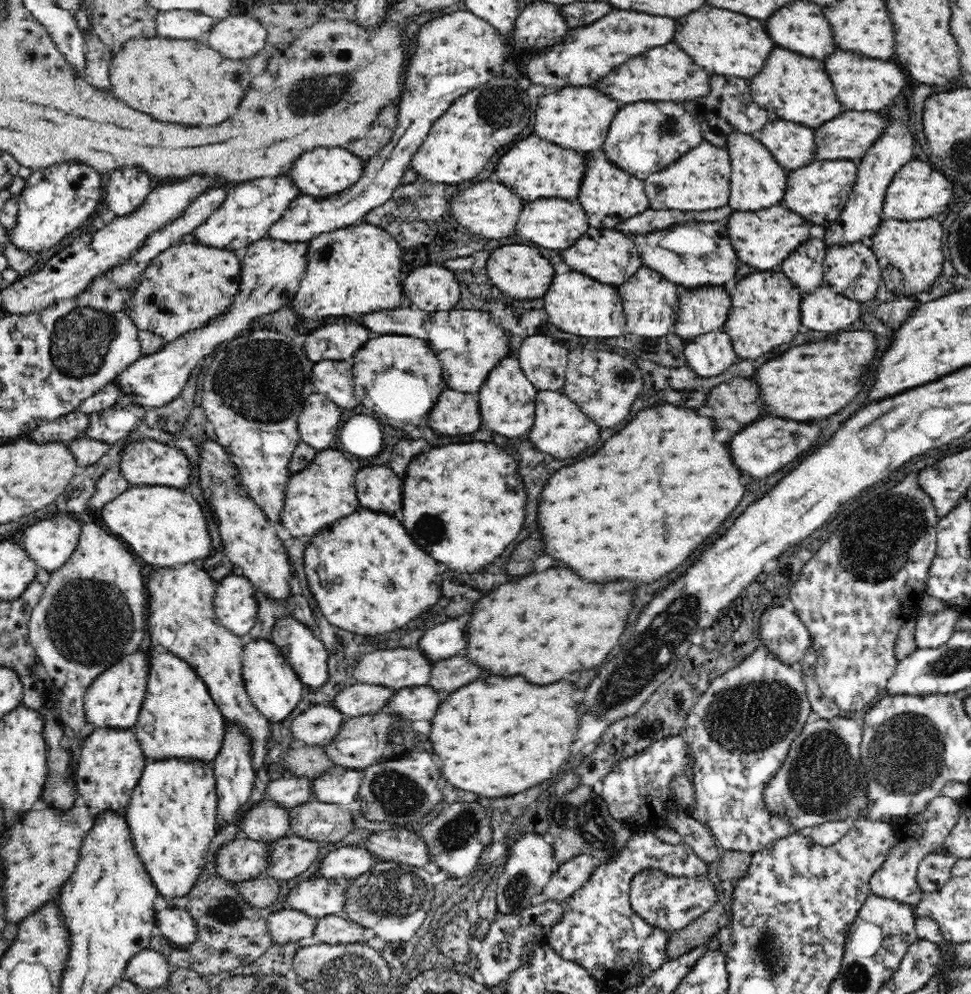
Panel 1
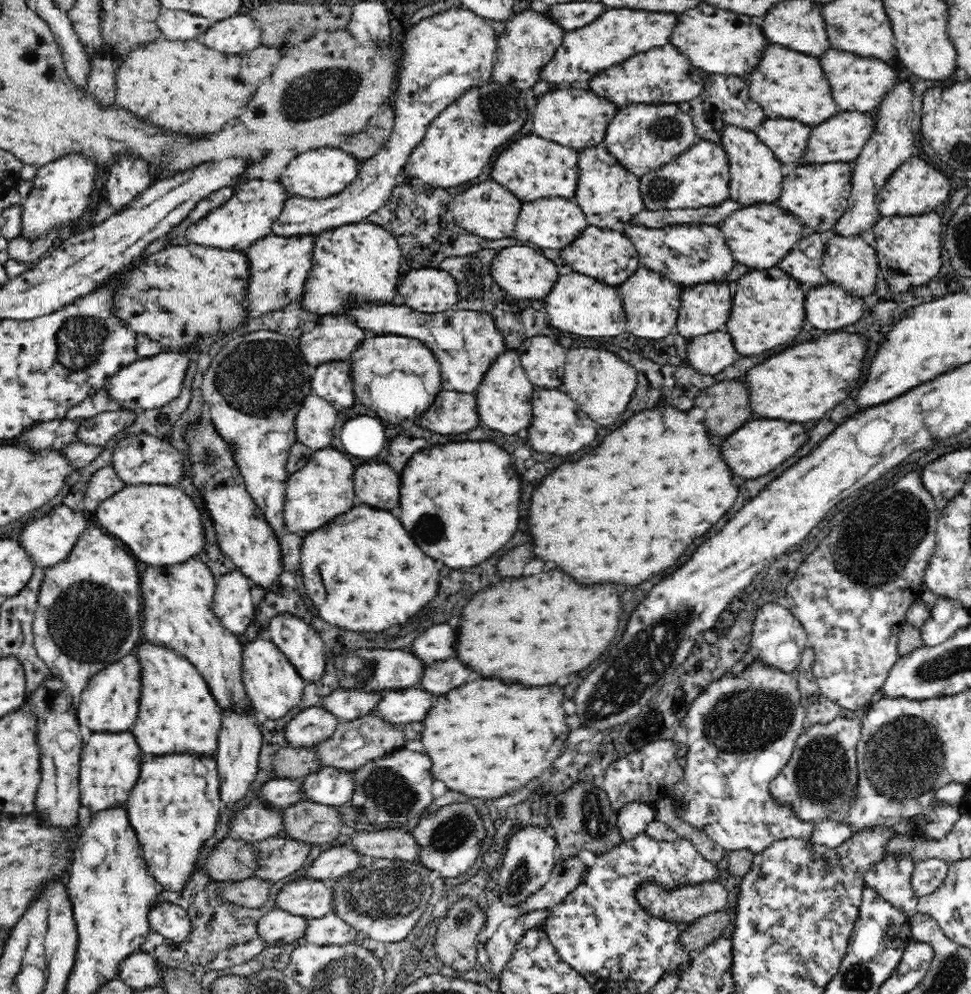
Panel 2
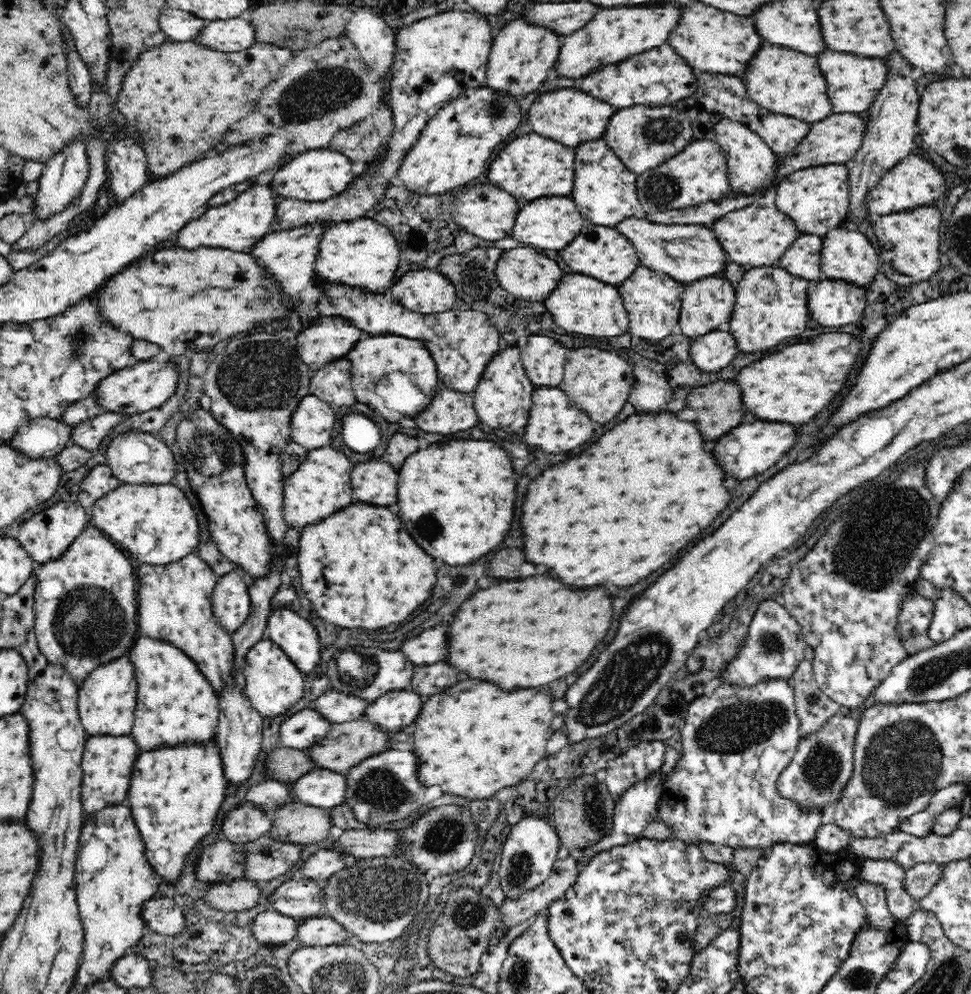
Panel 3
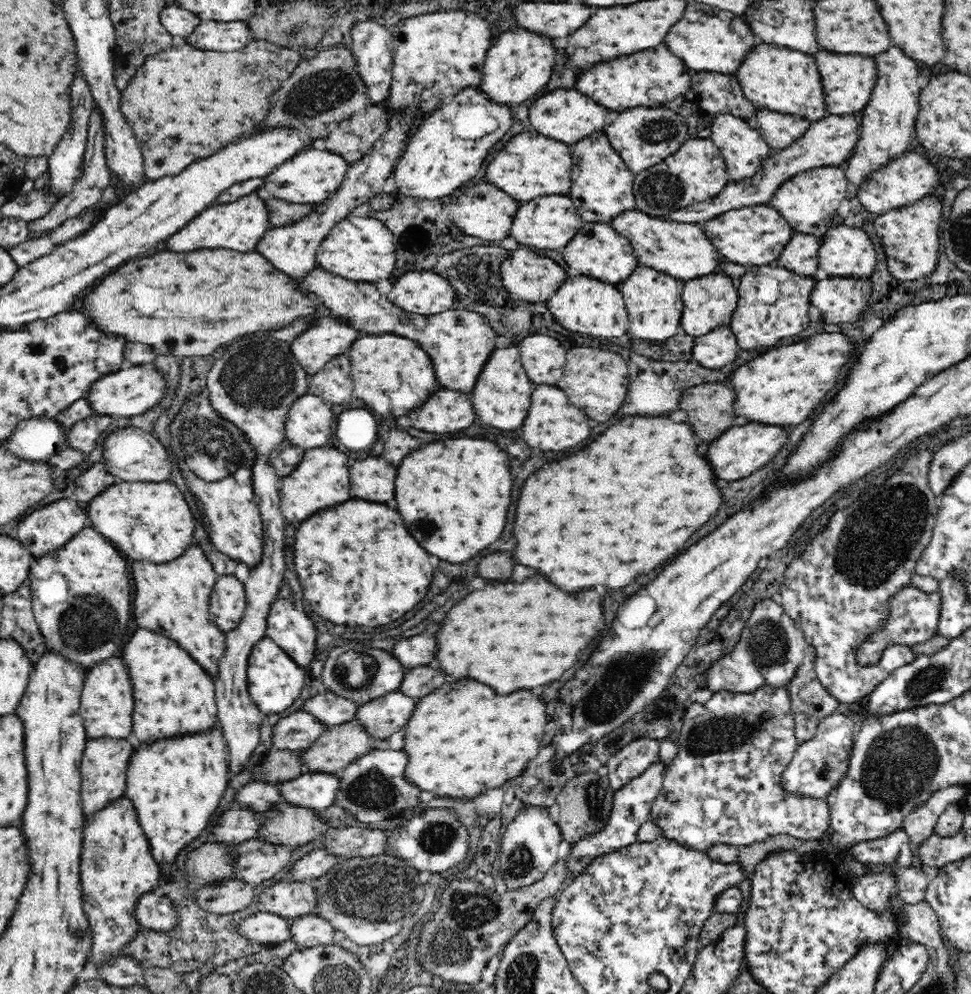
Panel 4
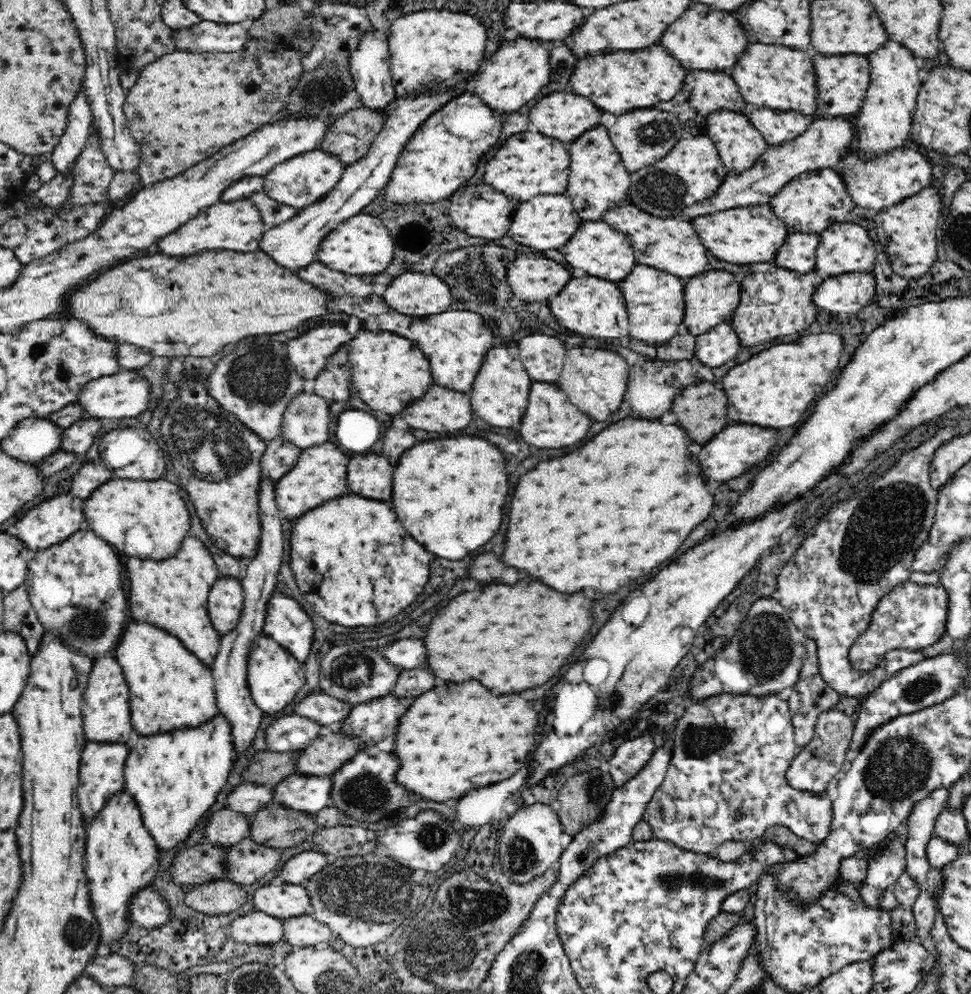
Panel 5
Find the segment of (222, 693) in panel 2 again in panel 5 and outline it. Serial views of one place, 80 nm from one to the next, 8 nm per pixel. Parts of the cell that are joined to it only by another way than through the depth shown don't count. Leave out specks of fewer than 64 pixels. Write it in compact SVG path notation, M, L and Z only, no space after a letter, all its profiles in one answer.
M184 538L176 556L166 559L126 558L126 574L130 580L130 610L138 622L161 627L182 640L210 669L218 654L222 635L214 629L208 614L208 594L220 578L213 555L198 538Z

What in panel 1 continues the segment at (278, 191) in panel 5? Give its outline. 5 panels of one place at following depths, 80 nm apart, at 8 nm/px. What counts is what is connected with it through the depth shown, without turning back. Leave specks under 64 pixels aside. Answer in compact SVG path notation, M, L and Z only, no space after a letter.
M340 147L318 148L318 150L302 154L294 162L290 178L298 186L300 194L312 197L327 197L354 186L354 183L358 182L358 179L362 176L363 164L364 160L349 152L348 149Z

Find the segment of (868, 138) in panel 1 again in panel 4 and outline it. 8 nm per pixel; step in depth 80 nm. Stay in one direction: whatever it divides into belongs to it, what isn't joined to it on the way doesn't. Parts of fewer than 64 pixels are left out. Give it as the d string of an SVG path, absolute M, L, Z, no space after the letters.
M832 115L826 116L820 122L812 122L810 128L796 142L768 155L755 174L748 175L747 178L730 180L716 198L685 206L661 218L673 219L674 222L706 222L706 218L714 218L714 214L724 214L726 210L768 202L783 182L789 181L797 174L820 169L821 166L845 165L855 150L858 128L857 115Z

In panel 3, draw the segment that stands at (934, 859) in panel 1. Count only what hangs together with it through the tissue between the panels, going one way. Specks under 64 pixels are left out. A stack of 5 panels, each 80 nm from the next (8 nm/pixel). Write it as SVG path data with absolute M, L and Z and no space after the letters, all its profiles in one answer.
M936 862L916 864L906 872L906 890L916 902L925 898L934 888L943 872L943 866Z

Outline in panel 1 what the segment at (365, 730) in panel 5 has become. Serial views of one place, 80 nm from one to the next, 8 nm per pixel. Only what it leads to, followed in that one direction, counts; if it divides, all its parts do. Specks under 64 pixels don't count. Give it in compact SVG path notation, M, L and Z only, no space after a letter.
M426 684L415 687L404 687L396 690L386 702L388 714L414 720L430 720L434 718L434 710L438 710L440 696L432 686Z

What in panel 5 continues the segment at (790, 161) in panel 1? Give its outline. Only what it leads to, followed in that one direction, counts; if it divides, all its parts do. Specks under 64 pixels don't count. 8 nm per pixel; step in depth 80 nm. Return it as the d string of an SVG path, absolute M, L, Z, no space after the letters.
M764 107L754 109L748 118L765 141L772 146L796 138L802 132L806 132L812 124L812 118L800 112L784 112Z

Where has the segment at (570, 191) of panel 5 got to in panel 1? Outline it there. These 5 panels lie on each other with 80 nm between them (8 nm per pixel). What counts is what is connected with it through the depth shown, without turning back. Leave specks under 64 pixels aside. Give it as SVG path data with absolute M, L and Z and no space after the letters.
M604 152L596 156L586 156L586 176L580 184L578 200L588 214L588 222L594 228L618 230L625 220L649 208L644 181L618 168Z

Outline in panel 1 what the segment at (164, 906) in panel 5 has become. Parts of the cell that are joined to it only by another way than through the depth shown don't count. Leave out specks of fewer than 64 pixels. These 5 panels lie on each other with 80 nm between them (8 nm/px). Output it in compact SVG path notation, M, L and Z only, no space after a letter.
M170 907L154 914L154 922L164 940L176 945L190 945L198 938L198 925L183 909Z

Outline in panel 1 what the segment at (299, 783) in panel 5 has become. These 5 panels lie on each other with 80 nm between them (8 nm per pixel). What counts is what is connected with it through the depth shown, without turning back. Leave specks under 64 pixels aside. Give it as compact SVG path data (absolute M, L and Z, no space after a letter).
M333 765L311 780L315 800L339 805L350 804L358 798L362 784L361 771Z

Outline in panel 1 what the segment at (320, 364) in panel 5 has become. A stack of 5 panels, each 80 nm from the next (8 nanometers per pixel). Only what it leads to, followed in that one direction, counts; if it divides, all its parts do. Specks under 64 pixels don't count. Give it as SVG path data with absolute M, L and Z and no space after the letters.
M327 317L314 328L312 334L306 334L306 355L314 364L326 360L346 360L346 356L352 356L358 348L362 348L362 344L368 340L368 332L362 324L347 324L342 317Z

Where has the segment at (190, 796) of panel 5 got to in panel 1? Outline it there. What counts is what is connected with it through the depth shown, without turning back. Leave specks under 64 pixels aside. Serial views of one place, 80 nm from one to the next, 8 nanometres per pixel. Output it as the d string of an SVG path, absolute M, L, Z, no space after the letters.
M170 758L152 762L144 768L144 774L134 788L132 800L126 812L126 822L130 826L132 838L134 838L134 849L142 860L146 873L151 876L153 883L157 886L158 893L164 899L181 898L194 888L194 884L206 873L203 871L210 844L218 832L217 826L217 802L218 795L215 789L215 776L210 764L204 764L204 772L195 772L194 762L182 758Z

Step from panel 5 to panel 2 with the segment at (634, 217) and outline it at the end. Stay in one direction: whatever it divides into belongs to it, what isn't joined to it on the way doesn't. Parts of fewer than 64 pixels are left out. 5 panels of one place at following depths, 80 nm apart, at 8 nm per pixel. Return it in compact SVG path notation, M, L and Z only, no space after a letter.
M624 223L623 230L624 234L630 238L633 242L634 246L636 246L636 250L638 250L638 256L640 256L640 264L642 266L646 266L646 268L650 268L650 270L654 270L654 272L660 272L660 274L664 274L667 279L670 279L674 282L680 282L681 286L692 287L696 286L698 282L724 282L726 278L728 278L728 274L730 274L730 270L734 268L734 258L730 258L730 250L726 250L726 242L722 242L722 232L718 230L718 226L702 226L695 225L694 223L685 225L686 232L682 232L682 234L686 234L686 248L670 248L666 242L666 236L668 236L668 232L674 228L674 226L680 225L672 225L666 226L666 228L660 228L660 230L656 230L654 227L646 227L642 226L640 223Z

